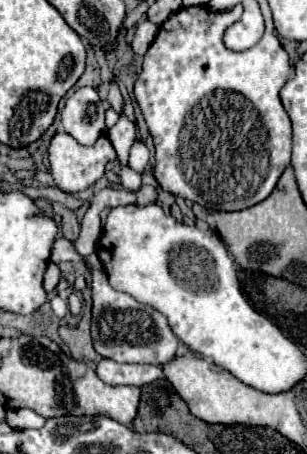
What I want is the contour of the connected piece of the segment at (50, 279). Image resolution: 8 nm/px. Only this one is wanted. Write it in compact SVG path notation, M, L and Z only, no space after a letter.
M50 263L48 269L46 269L46 275L44 275L44 289L46 291L52 291L60 281L60 269L56 263Z

